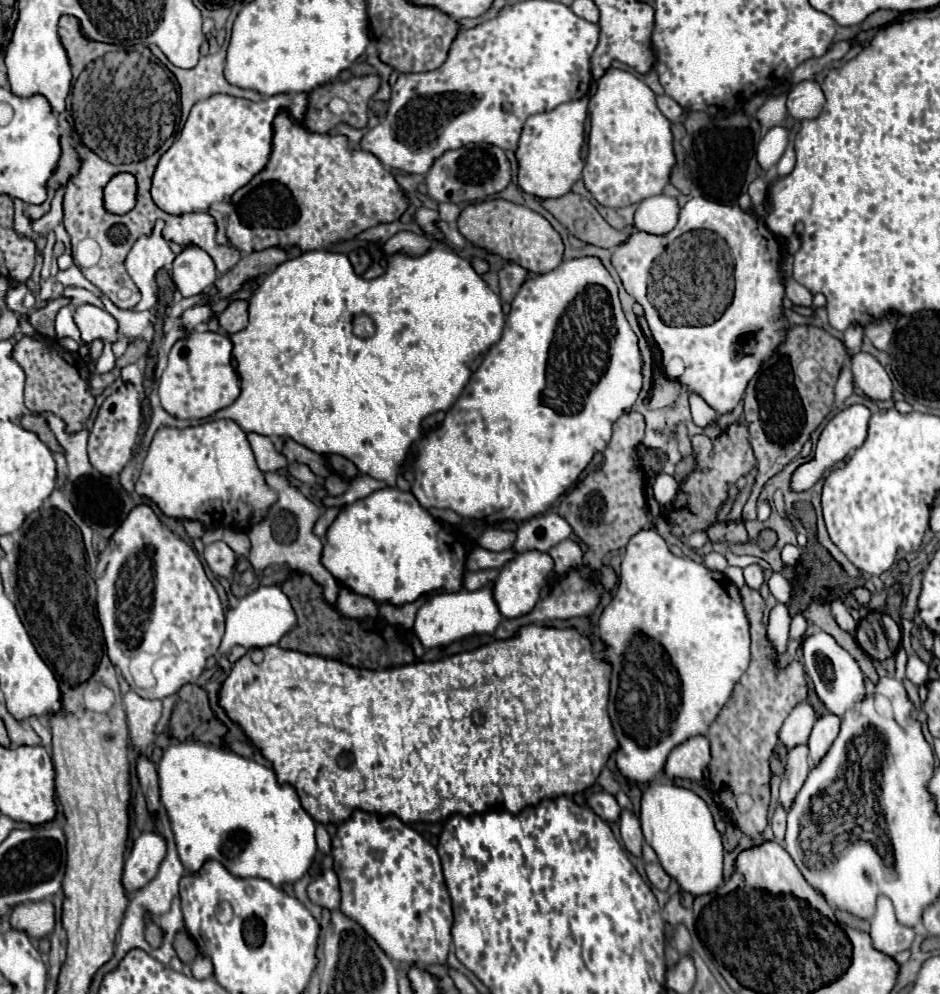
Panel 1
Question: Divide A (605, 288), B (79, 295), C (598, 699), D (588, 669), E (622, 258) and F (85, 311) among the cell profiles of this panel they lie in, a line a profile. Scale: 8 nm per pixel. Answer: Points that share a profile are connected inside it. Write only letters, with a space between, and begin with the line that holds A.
A
B
C D
E
F

